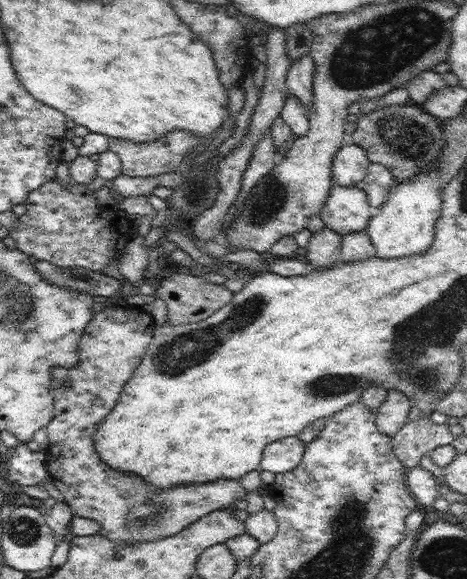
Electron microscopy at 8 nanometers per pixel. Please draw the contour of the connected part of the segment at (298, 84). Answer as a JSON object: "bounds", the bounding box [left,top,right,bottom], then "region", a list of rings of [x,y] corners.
{"bounds":[287,54,315,111],"region":[[[306,54],[293,61],[287,76],[287,87],[290,94],[298,97],[302,105],[309,111],[312,107],[312,101],[314,101],[314,71],[315,61],[310,54]]]}

